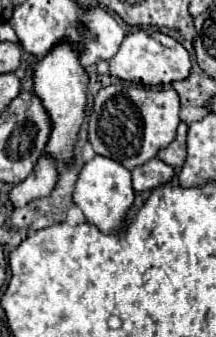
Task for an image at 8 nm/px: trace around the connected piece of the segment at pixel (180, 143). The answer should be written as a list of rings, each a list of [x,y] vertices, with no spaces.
[[[180,123],[180,129],[178,129],[178,135],[176,139],[158,153],[158,157],[172,165],[172,167],[182,167],[184,161],[186,161],[186,133],[188,133],[188,125],[186,123]]]

